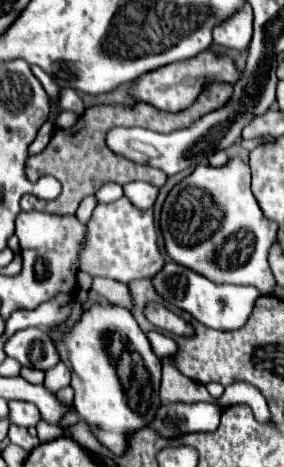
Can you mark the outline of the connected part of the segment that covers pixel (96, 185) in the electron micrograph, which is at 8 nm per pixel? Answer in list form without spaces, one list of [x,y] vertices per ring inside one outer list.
[[[210,85],[200,97],[198,101],[180,111],[180,113],[166,113],[166,111],[158,111],[152,105],[142,105],[136,103],[134,107],[122,107],[122,105],[98,105],[98,107],[90,107],[84,111],[84,115],[78,119],[78,123],[72,129],[56,129],[48,147],[38,153],[32,155],[26,163],[26,175],[32,183],[36,183],[42,175],[52,175],[62,183],[62,193],[58,195],[56,201],[40,201],[34,195],[24,195],[22,197],[22,211],[46,211],[46,213],[76,213],[80,201],[92,193],[96,193],[104,183],[108,181],[116,181],[120,185],[130,183],[130,181],[146,181],[150,185],[162,187],[166,183],[166,175],[160,169],[152,169],[146,165],[138,165],[132,163],[120,155],[114,155],[108,147],[106,147],[106,129],[116,127],[116,125],[124,125],[124,127],[144,127],[150,131],[176,131],[176,129],[184,129],[190,127],[194,121],[198,121],[198,117],[212,113],[216,109],[220,109],[222,105],[226,105],[232,97],[232,85]]]

